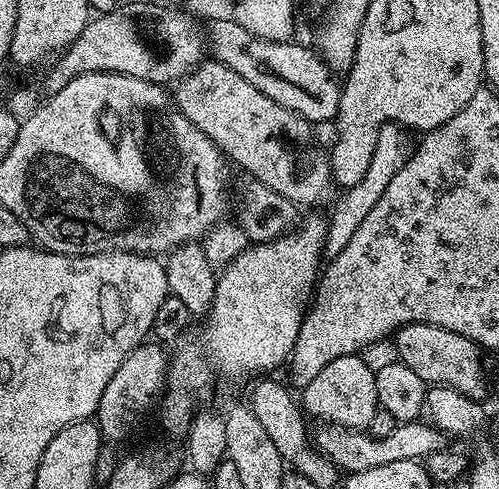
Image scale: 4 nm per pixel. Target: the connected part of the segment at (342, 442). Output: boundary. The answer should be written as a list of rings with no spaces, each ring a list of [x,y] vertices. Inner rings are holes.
[[[429,421],[398,423],[397,428],[388,437],[382,439],[376,439],[361,429],[332,425],[321,425],[318,428],[318,431],[315,431],[315,446],[318,452],[345,473],[375,469],[377,465],[391,465],[391,461],[411,461],[412,459],[423,461],[431,453],[444,451],[447,447],[445,432],[434,427]]]

